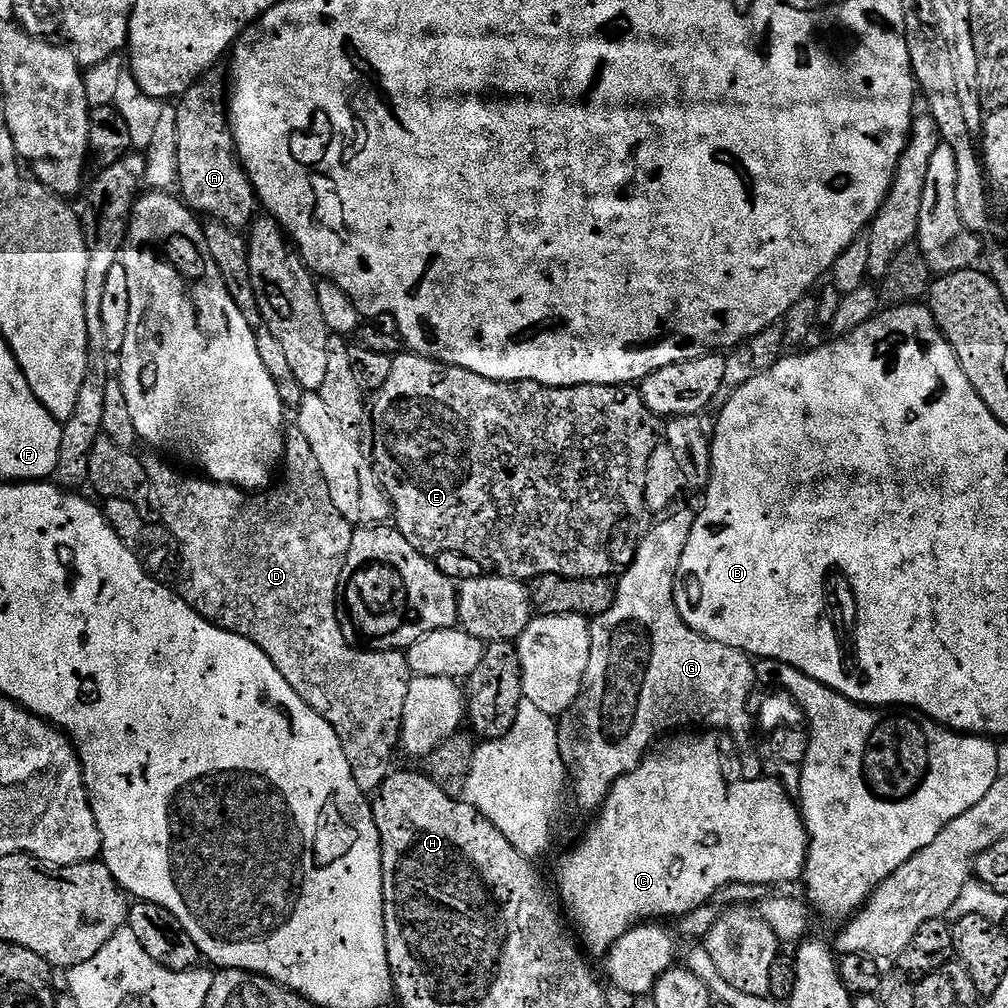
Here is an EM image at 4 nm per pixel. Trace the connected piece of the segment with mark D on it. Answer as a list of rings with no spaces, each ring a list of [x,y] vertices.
[[[296,426],[289,427],[284,433],[284,458],[282,461],[282,475],[279,477],[275,486],[269,487],[267,490],[252,491],[243,488],[235,488],[233,484],[220,484],[217,480],[201,478],[199,475],[187,476],[184,472],[179,472],[176,468],[171,468],[164,460],[158,457],[147,457],[144,460],[144,469],[152,483],[152,491],[154,493],[155,503],[160,503],[159,519],[171,530],[174,538],[180,544],[180,555],[182,557],[182,581],[184,580],[184,588],[182,587],[182,595],[186,603],[199,614],[203,620],[210,621],[214,626],[218,626],[227,632],[238,634],[242,638],[246,638],[250,642],[254,642],[254,646],[258,646],[258,650],[262,650],[262,654],[266,654],[266,658],[270,658],[270,662],[274,662],[274,666],[282,674],[282,678],[286,678],[286,682],[290,682],[290,686],[301,698],[315,710],[322,718],[326,718],[326,722],[330,722],[330,726],[334,726],[334,730],[338,734],[338,738],[342,742],[342,746],[346,750],[346,758],[350,762],[350,770],[354,774],[354,782],[358,782],[358,786],[366,794],[375,793],[380,789],[385,780],[392,775],[394,765],[392,759],[396,756],[396,750],[401,747],[401,728],[403,726],[403,706],[406,701],[407,690],[413,680],[412,671],[408,669],[408,657],[403,651],[393,650],[391,652],[374,652],[365,650],[363,647],[355,646],[351,648],[348,645],[345,629],[340,627],[340,614],[338,611],[338,603],[336,604],[336,596],[341,595],[342,585],[340,579],[344,573],[346,566],[346,558],[350,550],[350,542],[354,531],[353,525],[339,513],[338,507],[334,506],[334,501],[330,498],[330,489],[326,484],[326,479],[322,476],[321,470],[318,468],[318,461],[314,458],[314,453],[310,450],[309,439],[302,434]]]

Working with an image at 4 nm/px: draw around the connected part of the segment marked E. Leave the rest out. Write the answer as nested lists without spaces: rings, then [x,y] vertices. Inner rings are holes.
[[[408,350],[403,354],[397,355],[390,366],[390,378],[382,390],[378,390],[370,400],[370,420],[372,416],[372,450],[370,448],[370,459],[373,470],[376,472],[377,482],[388,493],[394,509],[395,527],[418,550],[422,555],[434,558],[443,552],[457,552],[466,554],[466,558],[474,558],[489,573],[497,576],[509,576],[515,580],[531,582],[538,576],[546,574],[558,574],[559,576],[569,576],[577,580],[578,578],[602,578],[603,576],[619,577],[620,571],[631,569],[636,551],[643,545],[645,536],[649,535],[653,517],[650,515],[644,497],[644,487],[646,486],[646,466],[650,462],[650,454],[654,454],[657,444],[662,440],[662,420],[661,417],[654,415],[642,402],[642,394],[639,387],[631,384],[579,384],[569,388],[555,388],[539,384],[533,380],[491,380],[482,374],[474,374],[474,370],[459,368],[453,364],[444,364],[440,360],[431,360],[428,356],[418,356],[415,352]]]

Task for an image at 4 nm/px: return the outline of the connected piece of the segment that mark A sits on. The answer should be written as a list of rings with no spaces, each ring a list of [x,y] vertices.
[[[220,70],[206,72],[199,80],[195,80],[190,90],[184,93],[179,103],[175,105],[175,109],[178,114],[177,183],[179,195],[184,203],[201,217],[208,216],[204,218],[222,223],[228,228],[247,229],[252,221],[257,219],[258,201],[254,186],[236,153],[236,140],[232,137],[230,116],[226,111],[226,84],[224,88],[224,76]]]

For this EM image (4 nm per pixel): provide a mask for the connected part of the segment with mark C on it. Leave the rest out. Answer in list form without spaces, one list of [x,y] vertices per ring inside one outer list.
[[[708,730],[696,734],[700,736],[688,735],[692,734],[676,734],[668,738],[673,740],[665,739],[655,751],[641,760],[633,772],[627,772],[625,776],[618,778],[618,782],[614,782],[610,794],[605,798],[604,805],[595,813],[596,821],[585,830],[584,837],[573,846],[572,852],[566,853],[560,860],[560,869],[556,872],[556,880],[560,883],[558,900],[583,951],[589,957],[607,957],[608,951],[612,949],[614,942],[618,942],[618,938],[622,938],[622,934],[645,922],[660,918],[656,916],[683,918],[695,908],[705,907],[711,901],[708,899],[715,892],[722,891],[727,884],[788,884],[791,880],[799,881],[804,875],[804,866],[808,862],[808,831],[800,809],[794,803],[788,789],[775,778],[743,778],[744,780],[738,781],[737,784],[728,785],[728,776],[724,773],[724,760],[720,757],[720,740],[716,737],[719,735]]]

